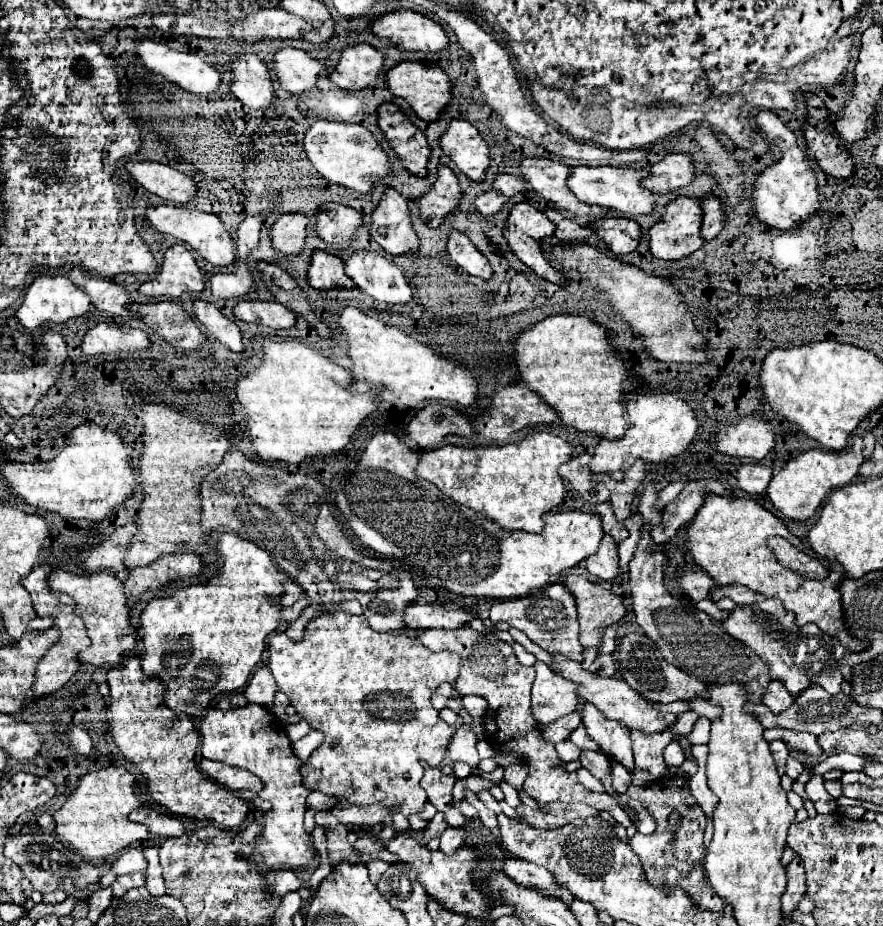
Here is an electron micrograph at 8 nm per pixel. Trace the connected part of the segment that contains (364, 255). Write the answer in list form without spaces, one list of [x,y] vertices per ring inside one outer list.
[[[357,251],[345,261],[345,273],[361,291],[383,303],[409,303],[411,285],[399,267],[373,251]]]

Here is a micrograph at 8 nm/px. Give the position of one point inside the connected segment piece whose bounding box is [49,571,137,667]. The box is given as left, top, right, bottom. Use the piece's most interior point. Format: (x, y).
(101, 601)

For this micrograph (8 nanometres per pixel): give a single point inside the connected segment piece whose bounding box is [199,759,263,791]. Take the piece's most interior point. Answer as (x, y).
(233, 778)

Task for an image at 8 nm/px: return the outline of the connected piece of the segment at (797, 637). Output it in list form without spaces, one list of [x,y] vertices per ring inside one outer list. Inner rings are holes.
[[[763,599],[747,607],[733,609],[731,617],[721,623],[731,637],[745,643],[755,651],[755,655],[761,657],[763,663],[769,667],[771,679],[781,679],[789,693],[795,697],[805,691],[805,687],[813,687],[817,683],[819,687],[825,687],[829,693],[839,693],[843,675],[837,667],[837,661],[833,659],[833,637],[823,633],[815,625],[797,627],[793,613],[783,607],[779,599]]]

